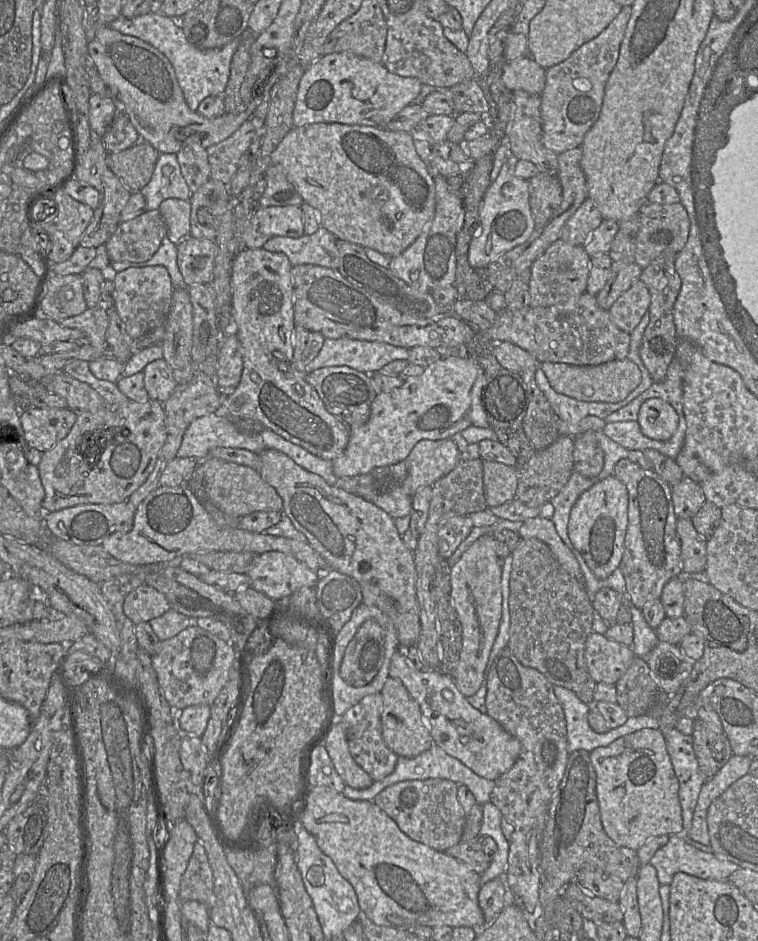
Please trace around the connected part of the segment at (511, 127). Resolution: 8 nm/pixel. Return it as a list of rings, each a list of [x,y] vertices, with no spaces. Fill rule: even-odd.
[[[523,90],[513,92],[515,111],[508,125],[507,138],[509,140],[512,156],[520,160],[527,160],[536,165],[541,173],[558,175],[557,154],[545,148],[542,143],[541,97],[529,94]]]

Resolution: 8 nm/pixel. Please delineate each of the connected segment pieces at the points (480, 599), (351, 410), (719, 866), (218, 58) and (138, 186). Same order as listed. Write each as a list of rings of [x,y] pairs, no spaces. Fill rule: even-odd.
[[[482,535],[462,554],[459,561],[450,568],[451,600],[461,625],[462,649],[452,678],[459,691],[466,697],[473,696],[480,689],[490,652],[498,635],[502,618],[502,562],[495,551],[492,535]]]
[[[348,366],[319,368],[306,374],[306,381],[317,391],[326,410],[348,427],[358,427],[366,423],[370,416],[371,404],[379,393],[369,374]]]
[[[678,835],[669,836],[667,844],[658,849],[650,860],[660,885],[670,885],[673,876],[682,872],[703,880],[728,881],[733,872],[741,868],[723,855],[706,853],[688,844]]]
[[[151,11],[134,18],[120,15],[109,26],[124,35],[135,36],[147,42],[169,59],[191,110],[196,111],[205,98],[224,93],[230,77],[231,61],[241,38],[237,38],[221,48],[199,49],[188,41],[177,18],[167,17],[158,11]]]
[[[147,141],[110,153],[107,165],[131,192],[139,192],[153,174],[160,153]]]

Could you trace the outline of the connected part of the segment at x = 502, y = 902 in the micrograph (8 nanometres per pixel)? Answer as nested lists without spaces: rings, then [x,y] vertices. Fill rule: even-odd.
[[[505,872],[481,886],[478,903],[487,923],[491,923],[507,903],[515,903],[515,898],[505,882]]]

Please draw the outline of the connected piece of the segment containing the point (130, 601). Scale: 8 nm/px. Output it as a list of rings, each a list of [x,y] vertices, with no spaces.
[[[143,583],[131,590],[123,602],[123,612],[135,625],[162,616],[170,609],[166,596]]]

